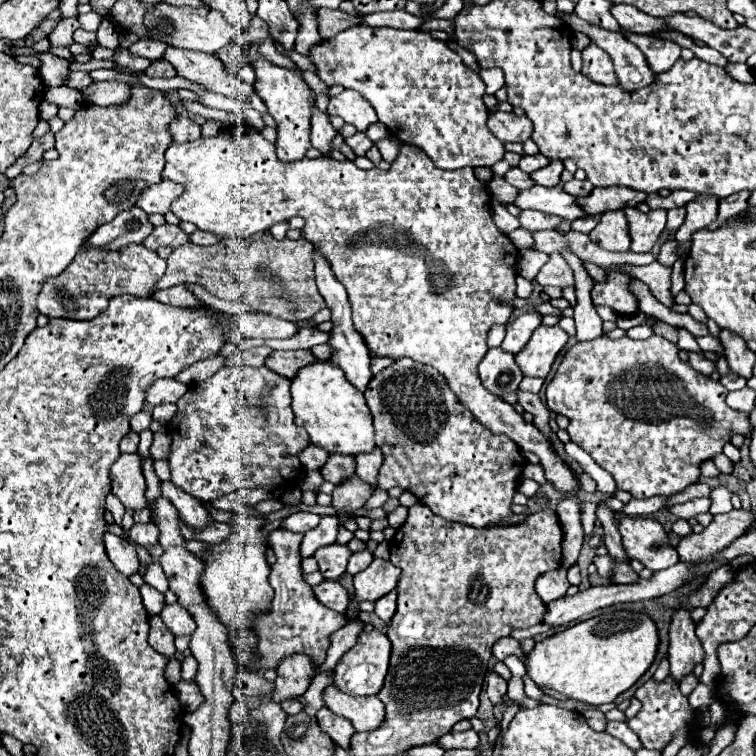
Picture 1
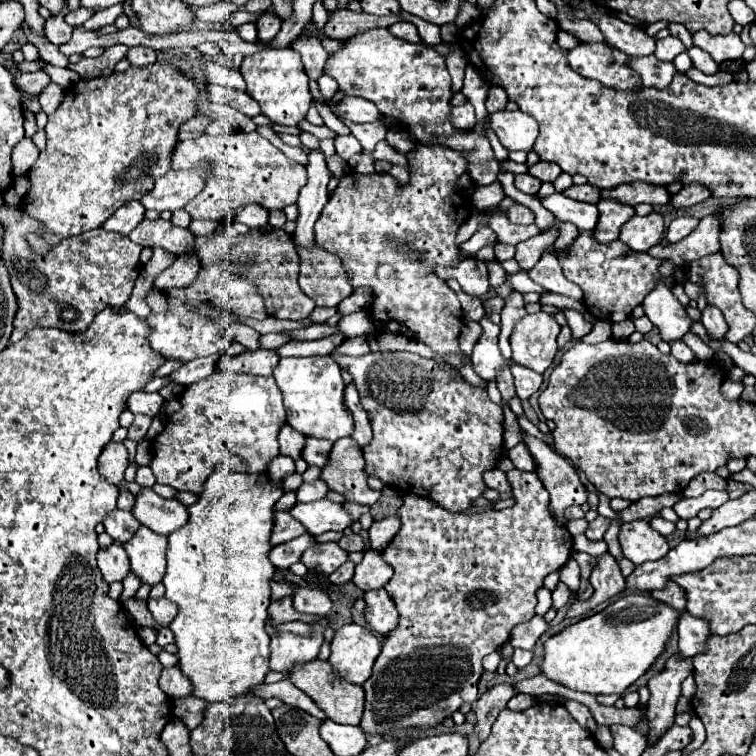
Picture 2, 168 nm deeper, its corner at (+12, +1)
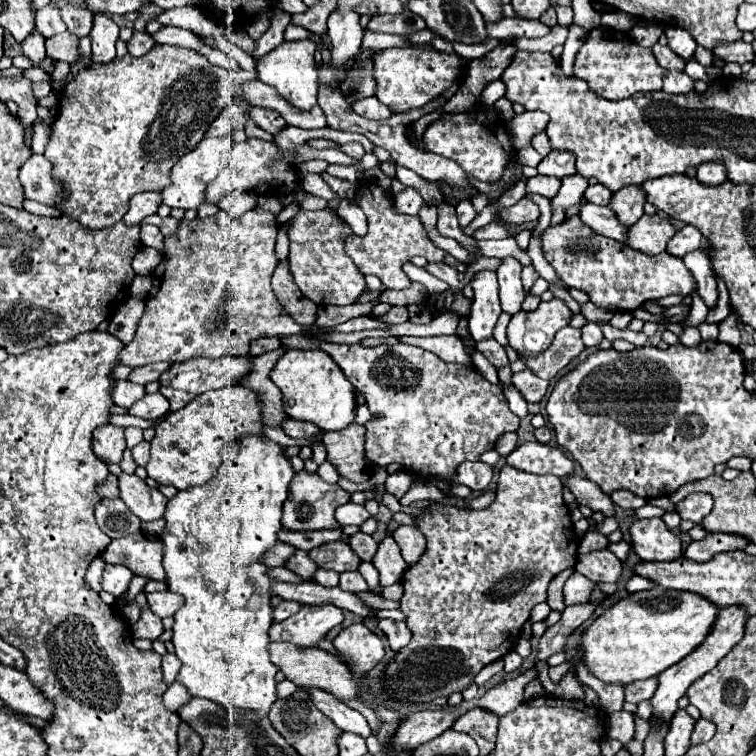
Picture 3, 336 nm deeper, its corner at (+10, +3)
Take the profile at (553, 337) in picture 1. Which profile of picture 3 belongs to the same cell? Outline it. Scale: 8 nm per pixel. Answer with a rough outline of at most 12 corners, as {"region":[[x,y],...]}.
{"region":[[562,299],[512,315],[508,343],[522,357],[552,345],[572,311]]}

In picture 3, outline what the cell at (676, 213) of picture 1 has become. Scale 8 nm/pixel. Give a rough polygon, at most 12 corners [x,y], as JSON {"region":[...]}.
{"region":[[700,165],[696,179],[702,185],[726,181],[724,165]]}

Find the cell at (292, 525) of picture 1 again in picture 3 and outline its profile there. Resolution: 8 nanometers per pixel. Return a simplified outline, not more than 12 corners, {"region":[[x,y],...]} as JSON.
{"region":[[346,503],[336,509],[340,527],[360,525],[368,519],[362,505]]}

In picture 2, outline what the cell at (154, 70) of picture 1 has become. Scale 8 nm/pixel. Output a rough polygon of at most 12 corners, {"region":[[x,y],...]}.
{"region":[[150,47],[128,49],[126,59],[132,65],[154,63],[156,53]]}

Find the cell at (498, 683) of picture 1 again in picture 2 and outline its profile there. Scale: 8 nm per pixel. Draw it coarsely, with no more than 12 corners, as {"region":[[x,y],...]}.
{"region":[[512,683],[494,685],[476,703],[480,743],[506,703],[516,695]]}

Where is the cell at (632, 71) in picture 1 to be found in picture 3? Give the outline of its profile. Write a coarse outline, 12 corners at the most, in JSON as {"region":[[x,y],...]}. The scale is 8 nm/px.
{"region":[[666,69],[666,93],[688,93],[694,81],[682,71]]}

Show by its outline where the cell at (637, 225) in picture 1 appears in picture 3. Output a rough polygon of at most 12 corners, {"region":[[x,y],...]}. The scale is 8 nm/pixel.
{"region":[[644,215],[628,229],[626,243],[658,255],[676,229],[660,215]]}

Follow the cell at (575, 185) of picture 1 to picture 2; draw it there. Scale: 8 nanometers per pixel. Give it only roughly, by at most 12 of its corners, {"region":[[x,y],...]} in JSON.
{"region":[[572,185],[564,195],[598,203],[600,189],[596,185]]}

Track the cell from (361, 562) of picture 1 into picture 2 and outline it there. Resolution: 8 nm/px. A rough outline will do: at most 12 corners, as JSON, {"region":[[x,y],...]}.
{"region":[[346,561],[328,579],[334,585],[352,581],[354,563]]}

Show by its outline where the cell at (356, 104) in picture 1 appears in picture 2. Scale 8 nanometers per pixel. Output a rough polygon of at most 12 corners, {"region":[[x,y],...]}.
{"region":[[344,97],[338,115],[354,123],[382,119],[378,107],[362,97]]}

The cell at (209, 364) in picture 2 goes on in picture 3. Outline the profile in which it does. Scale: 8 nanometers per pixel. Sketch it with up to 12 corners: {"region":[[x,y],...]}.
{"region":[[168,363],[138,367],[130,381],[150,383],[168,369]]}

